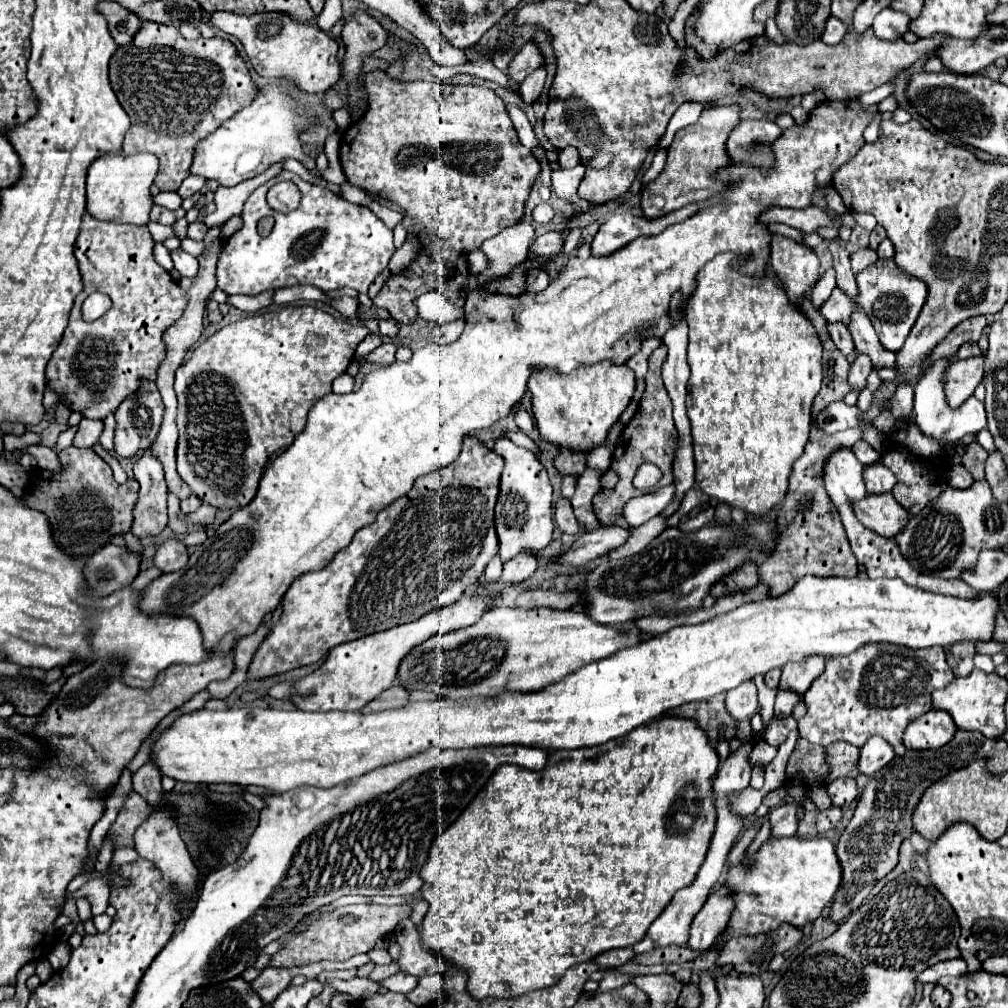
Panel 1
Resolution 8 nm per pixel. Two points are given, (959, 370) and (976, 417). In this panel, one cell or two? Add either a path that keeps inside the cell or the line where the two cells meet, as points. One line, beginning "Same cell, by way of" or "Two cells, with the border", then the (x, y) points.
Two cells, with the border (952, 361), (947, 379), (945, 380), (945, 392), (948, 403), (956, 408), (966, 399), (973, 396)

